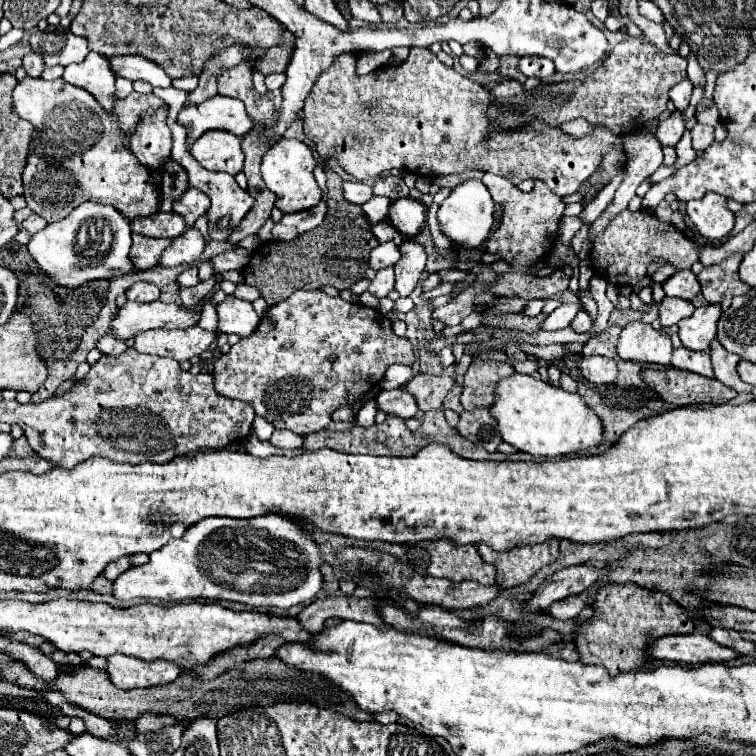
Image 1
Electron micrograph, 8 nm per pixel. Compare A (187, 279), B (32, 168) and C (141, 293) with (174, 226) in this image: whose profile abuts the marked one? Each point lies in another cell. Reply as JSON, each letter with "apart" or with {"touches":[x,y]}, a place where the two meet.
{"A":"apart","B":{"touches":[143,215]},"C":"apart"}

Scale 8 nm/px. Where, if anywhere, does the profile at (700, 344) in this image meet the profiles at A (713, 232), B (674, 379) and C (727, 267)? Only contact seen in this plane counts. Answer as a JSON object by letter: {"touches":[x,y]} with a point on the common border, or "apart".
{"A":"apart","B":"apart","C":{"touches":[717,303]}}

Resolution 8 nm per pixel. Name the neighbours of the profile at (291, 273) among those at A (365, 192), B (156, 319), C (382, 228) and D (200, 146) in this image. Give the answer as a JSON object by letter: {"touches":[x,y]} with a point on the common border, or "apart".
{"A":{"touches":[346,198]},"B":"apart","C":{"touches":[374,235]},"D":"apart"}

